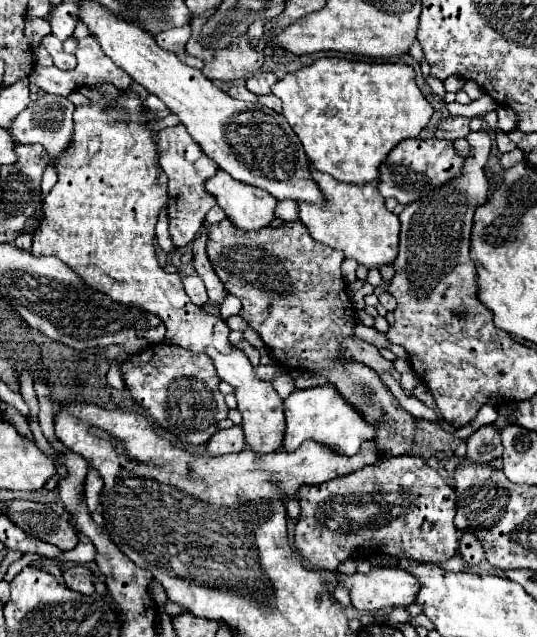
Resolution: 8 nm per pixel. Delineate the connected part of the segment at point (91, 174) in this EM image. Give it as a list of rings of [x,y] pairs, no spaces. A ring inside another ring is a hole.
[[[120,91],[116,101],[94,101],[78,105],[74,109],[74,139],[70,147],[58,159],[58,183],[44,199],[44,221],[34,231],[34,255],[54,255],[62,259],[70,269],[74,269],[92,289],[110,295],[114,301],[120,301],[128,307],[142,307],[148,313],[158,315],[166,329],[170,331],[170,339],[174,345],[180,345],[188,351],[200,353],[204,351],[218,371],[218,377],[230,383],[236,389],[238,411],[242,413],[242,427],[246,433],[246,445],[256,453],[272,453],[282,447],[284,439],[284,407],[282,397],[274,391],[272,383],[264,383],[256,379],[248,357],[234,349],[228,341],[230,327],[224,319],[204,313],[204,309],[196,307],[188,295],[184,293],[184,285],[180,275],[166,273],[154,253],[154,225],[158,221],[160,209],[166,207],[166,173],[158,165],[156,153],[156,133],[150,127],[150,121],[163,119],[171,114],[169,109],[163,112],[150,111],[144,107],[138,95],[132,91]]]

